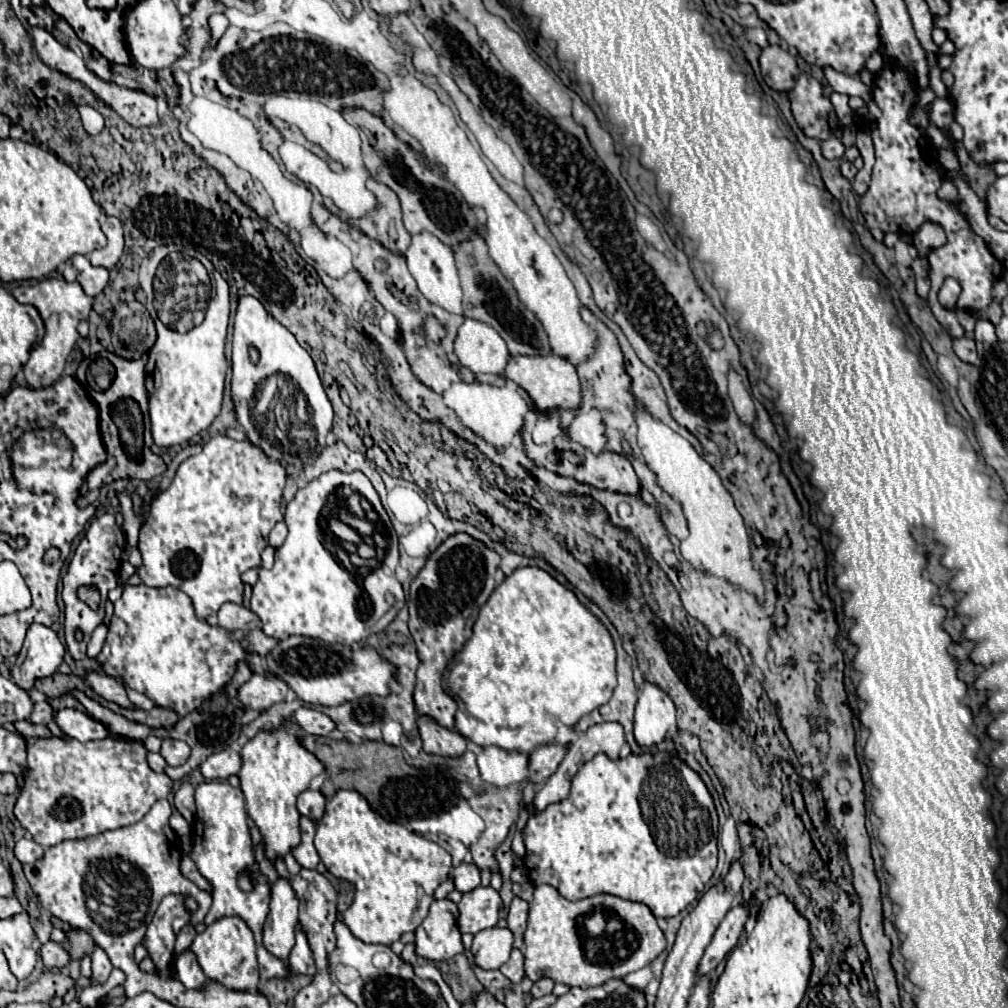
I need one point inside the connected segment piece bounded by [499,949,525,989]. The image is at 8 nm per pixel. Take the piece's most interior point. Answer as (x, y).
(513, 969)

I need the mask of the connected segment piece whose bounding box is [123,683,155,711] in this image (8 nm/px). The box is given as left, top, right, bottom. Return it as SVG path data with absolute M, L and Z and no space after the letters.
M123 683L129 700L137 707L146 711L151 710L155 704L146 695L138 695L138 693Z

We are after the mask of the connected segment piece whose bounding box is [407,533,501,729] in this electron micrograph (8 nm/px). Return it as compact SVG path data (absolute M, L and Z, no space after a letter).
M453 533L427 557L423 569L411 581L409 601L407 601L407 607L409 607L409 633L411 633L413 641L415 641L417 655L419 655L419 661L421 661L421 665L417 669L417 683L415 683L415 693L413 693L415 703L417 703L417 713L431 715L443 727L449 727L449 729L453 729L453 719L455 719L457 703L443 689L441 677L443 677L443 671L445 671L447 663L451 661L451 657L471 637L471 627L473 627L473 623L477 619L477 613L483 607L483 603L489 599L491 591L495 589L499 563L501 563L501 557L493 549L485 547L481 541L473 539L467 533Z

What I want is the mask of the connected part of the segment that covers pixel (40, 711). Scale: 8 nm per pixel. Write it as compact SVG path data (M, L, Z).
M33 691L33 695L39 695L39 697L33 697L35 699L35 711L31 715L31 721L45 725L49 721L49 717L53 717L53 707L47 703L47 697L41 691Z

